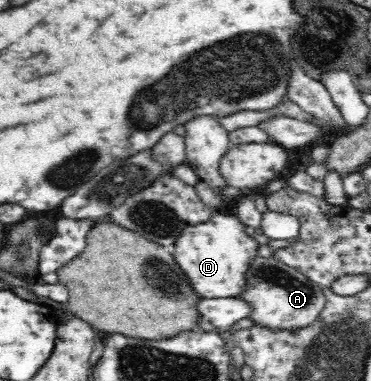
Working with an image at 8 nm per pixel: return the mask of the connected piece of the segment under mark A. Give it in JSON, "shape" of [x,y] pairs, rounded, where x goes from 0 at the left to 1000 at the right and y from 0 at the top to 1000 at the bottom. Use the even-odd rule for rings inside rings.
{"shape":[[[698,669],[674,677],[666,709],[660,709],[660,751],[631,780],[671,801],[674,816],[663,835],[677,840],[685,856],[714,866],[763,866],[771,877],[817,866],[817,861],[827,861],[841,845],[849,845],[881,793],[871,753],[860,753],[844,735],[833,735],[827,724],[811,719],[803,709],[741,682],[733,672],[709,675]]]}

